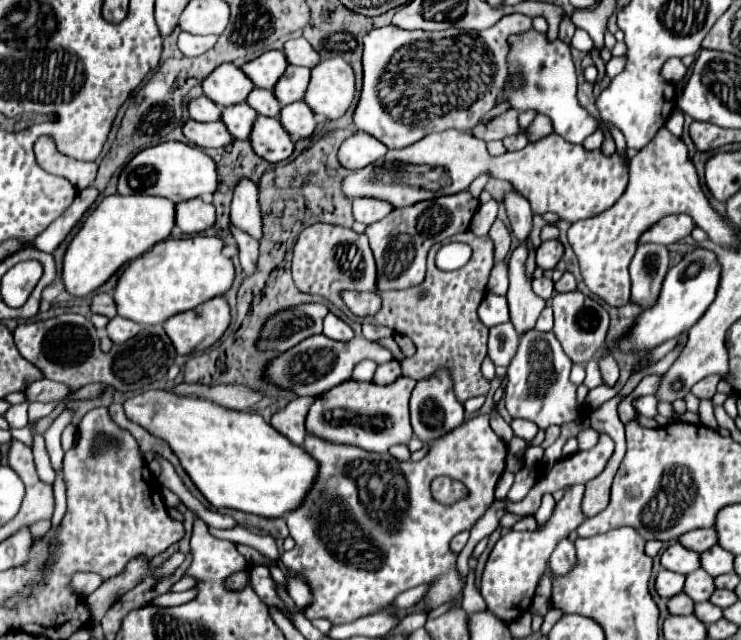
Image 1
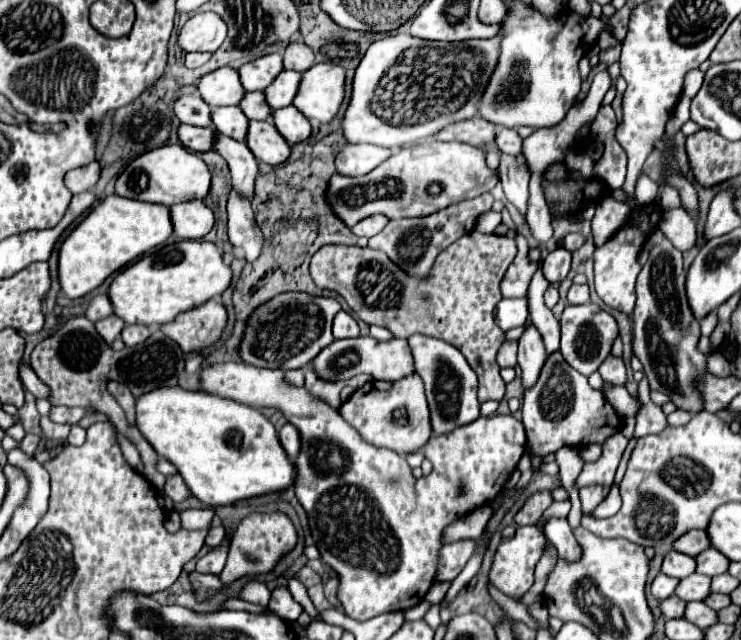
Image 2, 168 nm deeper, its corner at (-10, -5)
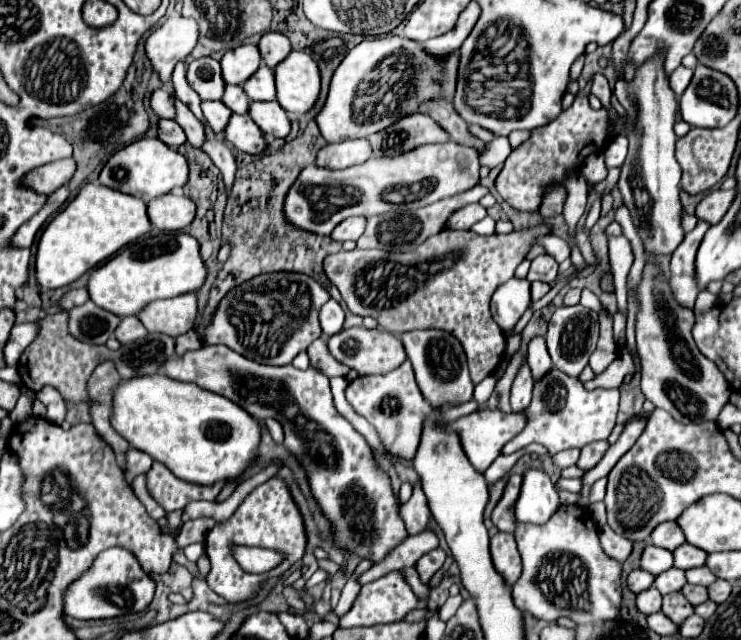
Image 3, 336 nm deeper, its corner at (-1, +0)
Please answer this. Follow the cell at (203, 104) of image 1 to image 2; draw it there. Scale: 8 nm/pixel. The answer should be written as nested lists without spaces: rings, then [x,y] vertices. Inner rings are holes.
[[[182,96],[174,104],[174,114],[184,124],[192,126],[210,126],[210,106],[200,96]]]

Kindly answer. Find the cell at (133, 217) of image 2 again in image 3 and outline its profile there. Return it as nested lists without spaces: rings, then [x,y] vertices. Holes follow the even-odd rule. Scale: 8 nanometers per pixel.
[[[87,183],[41,233],[35,255],[35,279],[43,289],[65,287],[101,261],[115,255],[127,243],[149,233],[149,229],[151,223],[145,201],[103,185]]]

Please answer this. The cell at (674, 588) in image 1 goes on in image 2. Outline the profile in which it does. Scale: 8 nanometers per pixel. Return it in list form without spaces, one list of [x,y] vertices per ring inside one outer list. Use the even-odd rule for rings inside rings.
[[[658,574],[656,580],[652,582],[652,588],[650,592],[658,598],[658,600],[666,600],[666,596],[672,596],[674,594],[674,588],[678,586],[678,580],[670,578],[670,576],[664,576],[664,574]]]

